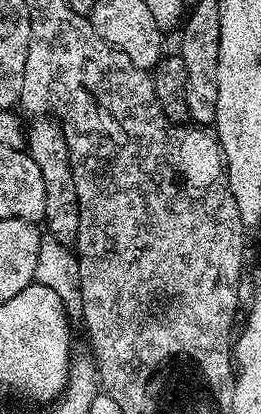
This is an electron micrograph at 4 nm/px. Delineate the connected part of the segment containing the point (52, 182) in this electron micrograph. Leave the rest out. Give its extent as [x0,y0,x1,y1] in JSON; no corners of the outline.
[25,116,79,243]

